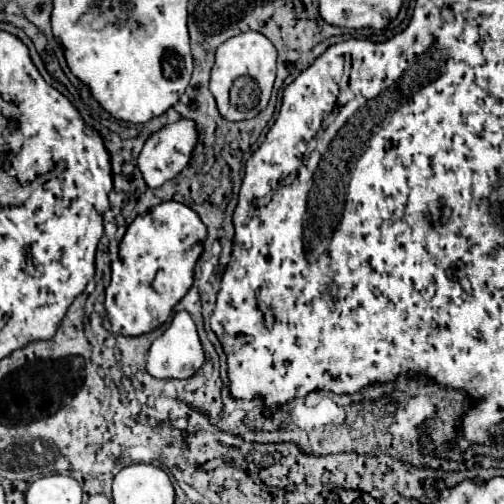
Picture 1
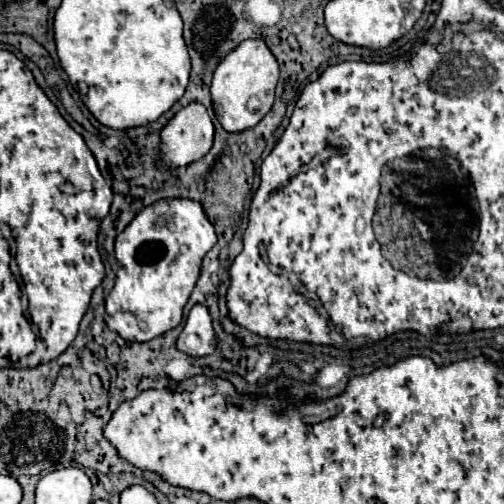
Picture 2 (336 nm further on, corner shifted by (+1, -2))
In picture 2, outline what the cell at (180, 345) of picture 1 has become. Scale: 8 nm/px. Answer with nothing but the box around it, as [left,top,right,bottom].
[178,305,216,357]

